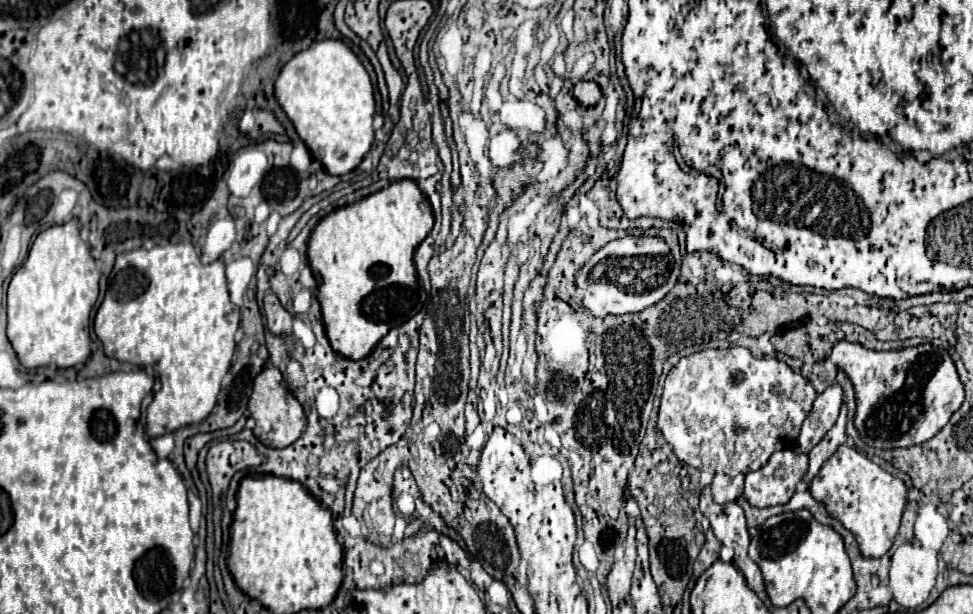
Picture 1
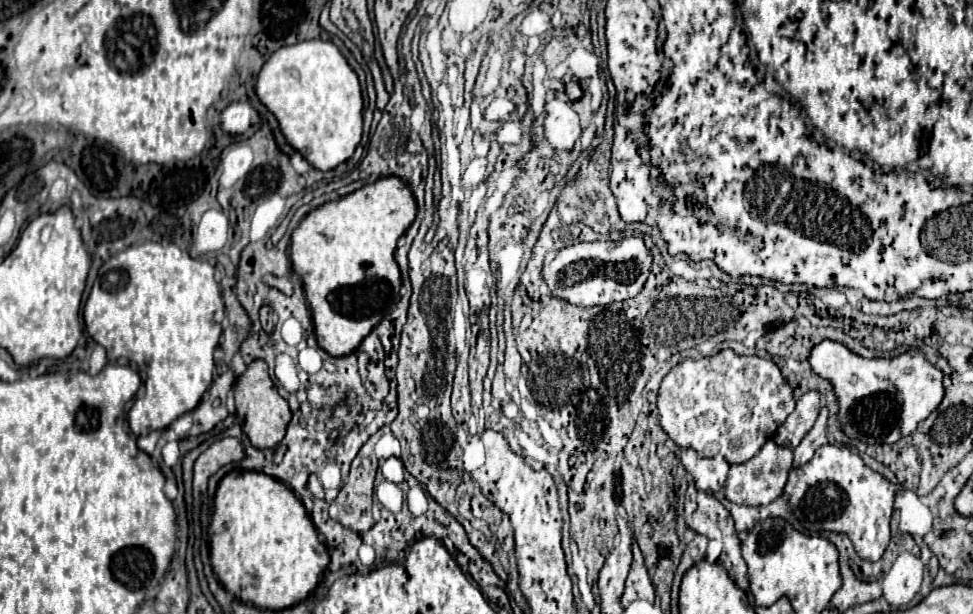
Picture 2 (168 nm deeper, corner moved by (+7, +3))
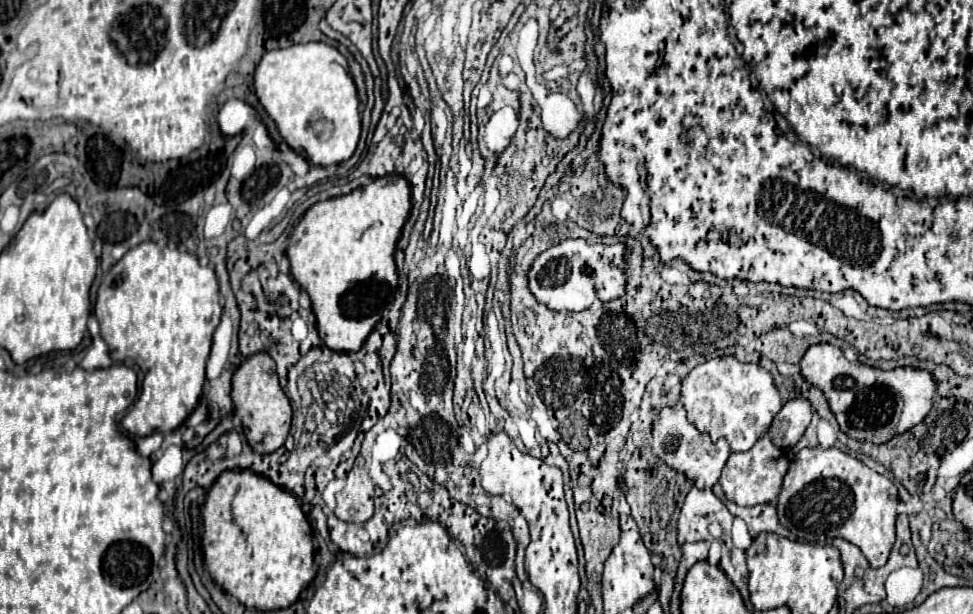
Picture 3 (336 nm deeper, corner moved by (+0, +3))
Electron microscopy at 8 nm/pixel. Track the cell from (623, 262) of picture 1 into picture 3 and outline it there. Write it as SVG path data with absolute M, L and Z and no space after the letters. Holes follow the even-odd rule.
M567 239L537 257L529 271L529 289L537 297L537 301L547 305L549 309L585 311L595 301L605 303L625 295L627 255L629 247L625 243L603 245L587 243L585 239Z

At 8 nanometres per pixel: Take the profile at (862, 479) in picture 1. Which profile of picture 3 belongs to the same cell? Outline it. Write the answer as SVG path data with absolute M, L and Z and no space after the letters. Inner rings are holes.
M837 447L801 449L791 461L777 497L779 521L799 541L815 543L819 537L847 539L863 551L875 569L887 563L895 543L897 505L899 495L893 481Z

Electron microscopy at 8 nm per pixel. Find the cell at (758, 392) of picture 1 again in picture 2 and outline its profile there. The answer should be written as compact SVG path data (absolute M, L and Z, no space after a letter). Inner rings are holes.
M724 349L712 357L686 359L676 365L660 385L658 411L662 429L674 439L678 447L692 447L700 457L714 457L720 453L726 461L742 463L754 457L758 449L776 433L778 425L794 411L792 387L784 381L780 369L770 359L760 357L740 357L732 349Z

